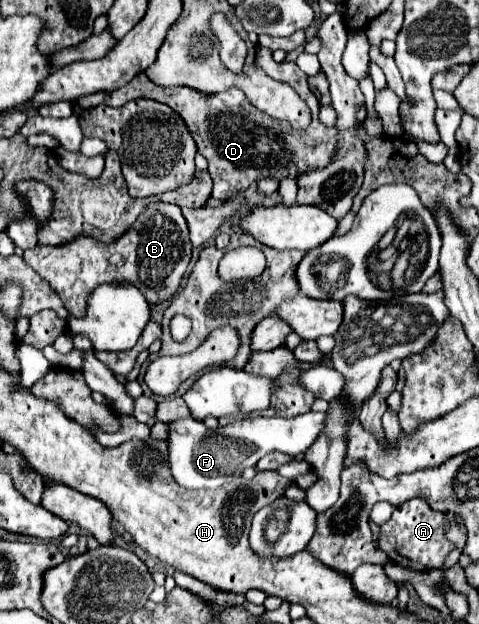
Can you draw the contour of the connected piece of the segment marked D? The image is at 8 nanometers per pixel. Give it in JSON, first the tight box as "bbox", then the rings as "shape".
{"bbox":[78,60,338,200],"shape":[[[270,60],[268,66],[262,66],[268,76],[272,76],[278,82],[290,84],[308,104],[312,112],[312,124],[306,132],[294,132],[288,124],[280,124],[278,120],[266,116],[266,114],[254,114],[254,108],[248,108],[248,100],[242,94],[240,88],[228,88],[218,94],[204,94],[188,86],[158,86],[144,72],[136,74],[126,86],[114,90],[114,92],[96,92],[92,96],[84,96],[78,100],[80,108],[88,110],[92,106],[122,106],[124,102],[132,98],[150,98],[162,104],[168,104],[172,110],[176,110],[184,122],[188,124],[188,130],[192,132],[192,138],[198,144],[200,154],[208,160],[208,172],[212,176],[214,188],[212,198],[216,200],[230,200],[236,194],[244,192],[248,186],[256,184],[262,178],[300,178],[308,170],[324,168],[332,162],[336,150],[338,150],[338,130],[326,128],[318,120],[320,104],[316,96],[308,88],[308,76],[292,62],[276,64]]]}

